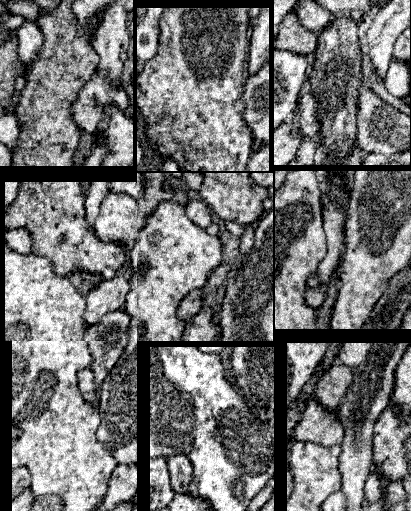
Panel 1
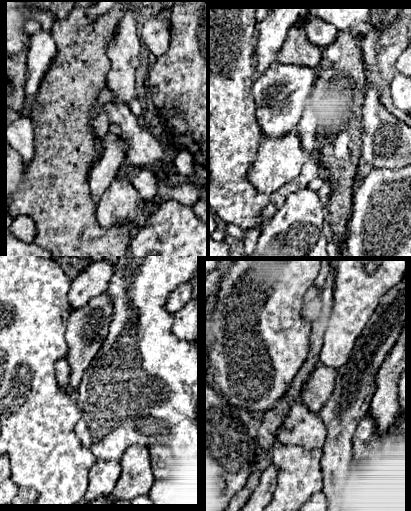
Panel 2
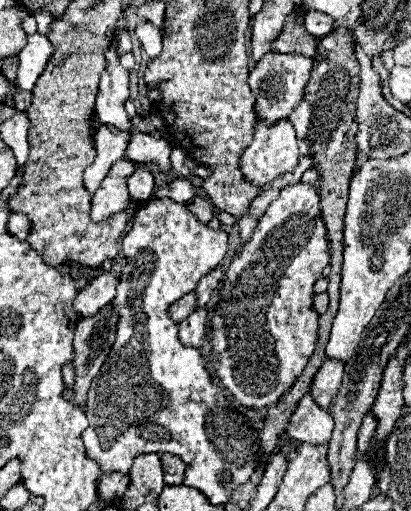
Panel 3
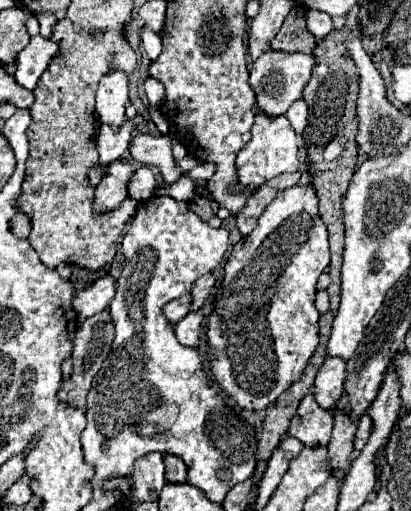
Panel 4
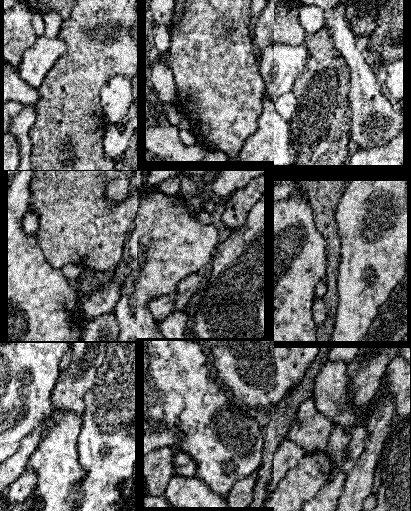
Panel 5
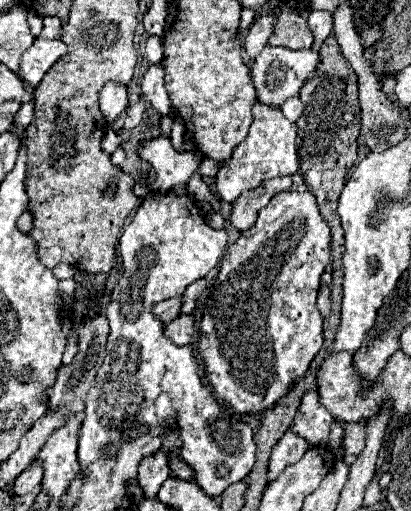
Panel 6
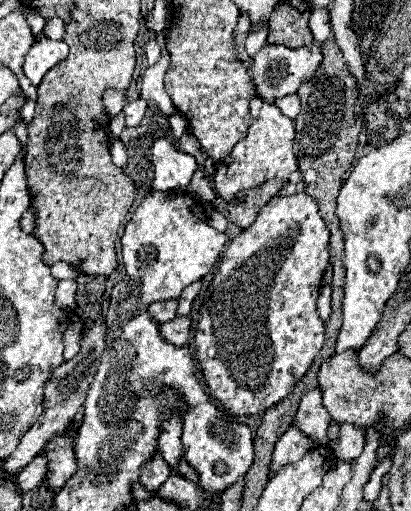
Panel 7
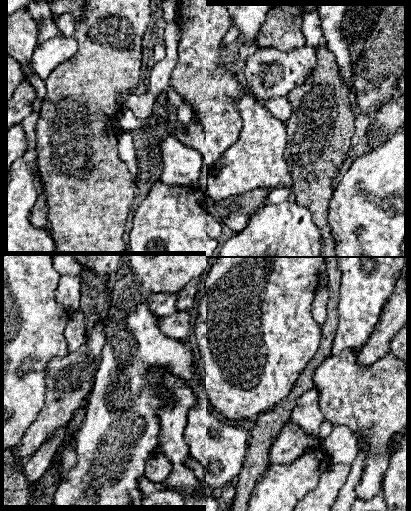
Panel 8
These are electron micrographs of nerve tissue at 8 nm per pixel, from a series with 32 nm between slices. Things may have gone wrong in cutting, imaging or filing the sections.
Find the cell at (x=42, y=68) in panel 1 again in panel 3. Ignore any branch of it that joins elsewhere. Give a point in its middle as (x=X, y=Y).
(x=52, y=194)

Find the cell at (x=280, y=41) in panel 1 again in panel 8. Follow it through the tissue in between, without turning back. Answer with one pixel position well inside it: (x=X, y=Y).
(x=283, y=29)

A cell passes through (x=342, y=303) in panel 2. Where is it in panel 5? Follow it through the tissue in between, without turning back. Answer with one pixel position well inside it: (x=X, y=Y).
(x=385, y=205)

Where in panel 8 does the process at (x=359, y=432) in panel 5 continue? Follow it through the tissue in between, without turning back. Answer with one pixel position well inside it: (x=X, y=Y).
(x=342, y=448)

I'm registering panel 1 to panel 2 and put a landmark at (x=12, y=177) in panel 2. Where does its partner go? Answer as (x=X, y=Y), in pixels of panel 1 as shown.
(x=9, y=187)

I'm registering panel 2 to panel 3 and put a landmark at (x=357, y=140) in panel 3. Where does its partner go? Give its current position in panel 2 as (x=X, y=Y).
(x=361, y=149)

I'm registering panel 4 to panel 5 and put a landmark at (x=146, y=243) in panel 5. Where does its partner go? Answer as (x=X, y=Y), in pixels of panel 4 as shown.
(x=157, y=246)

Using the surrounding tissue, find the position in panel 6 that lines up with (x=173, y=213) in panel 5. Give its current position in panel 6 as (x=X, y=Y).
(x=184, y=216)

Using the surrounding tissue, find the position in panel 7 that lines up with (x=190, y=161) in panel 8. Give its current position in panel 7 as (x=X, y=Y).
(x=182, y=166)

